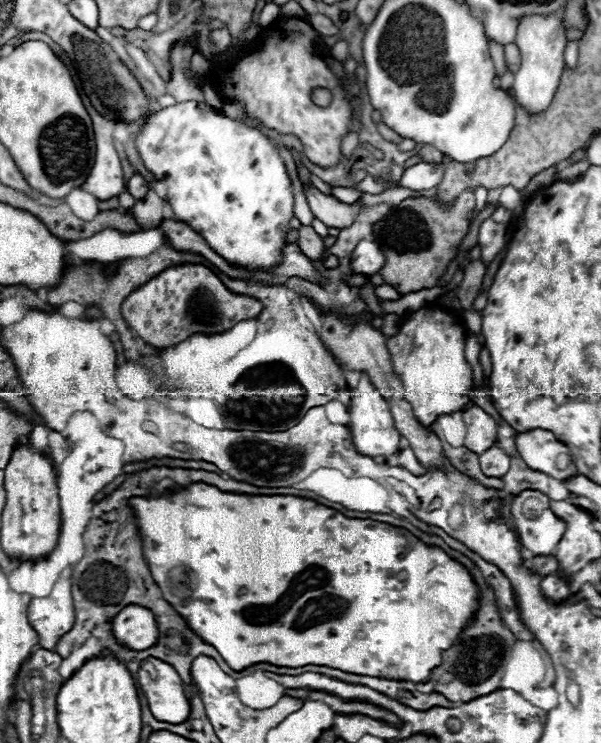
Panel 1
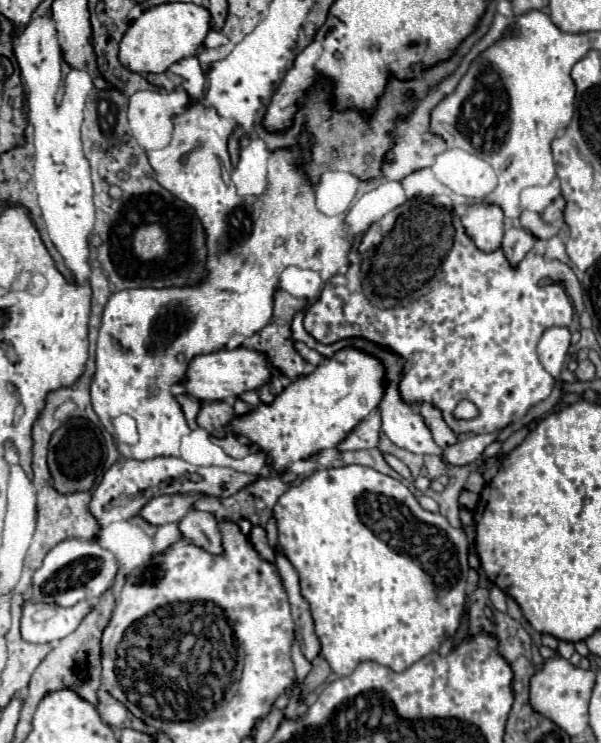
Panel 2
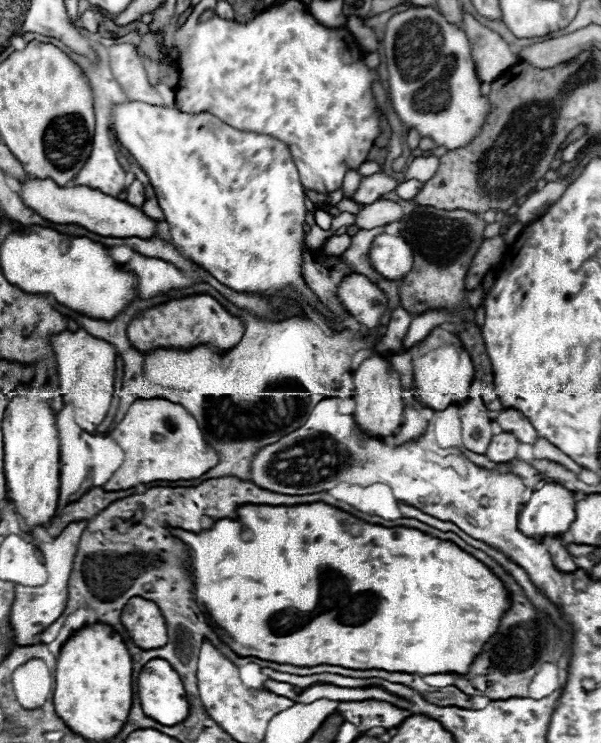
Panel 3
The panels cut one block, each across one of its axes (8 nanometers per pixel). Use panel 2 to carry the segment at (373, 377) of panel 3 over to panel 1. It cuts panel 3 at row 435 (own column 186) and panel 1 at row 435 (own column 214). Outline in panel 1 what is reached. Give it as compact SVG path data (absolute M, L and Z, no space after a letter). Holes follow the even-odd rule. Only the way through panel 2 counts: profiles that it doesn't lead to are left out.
M362 372L360 376L360 384L356 386L356 390L352 392L352 402L350 402L350 432L352 432L352 442L356 446L356 450L364 456L370 458L388 458L392 454L398 452L398 440L400 440L400 432L394 426L392 414L390 414L390 406L388 402L374 390L374 386L370 384L370 378Z

